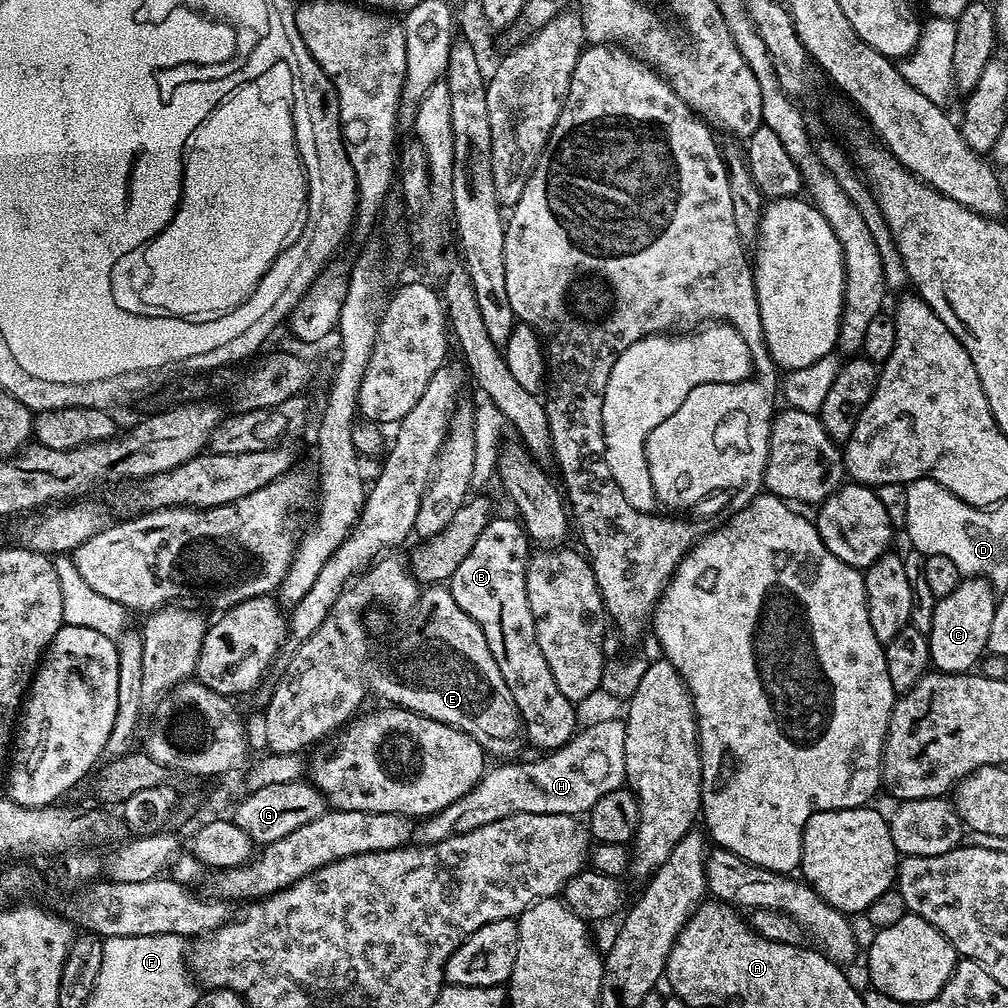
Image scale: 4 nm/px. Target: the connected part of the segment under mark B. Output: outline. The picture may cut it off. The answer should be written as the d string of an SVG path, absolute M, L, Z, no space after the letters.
M493 518L486 530L478 534L474 550L470 550L458 570L454 570L450 587L454 602L458 602L458 606L482 626L482 634L486 634L486 646L490 646L490 654L494 654L494 662L498 662L498 670L502 670L510 694L514 694L527 743L540 748L536 750L551 750L571 740L578 723L573 701L558 690L558 682L554 682L554 674L550 674L550 666L546 666L546 658L542 658L538 646L530 602L526 602L530 541L519 519L511 519Z

